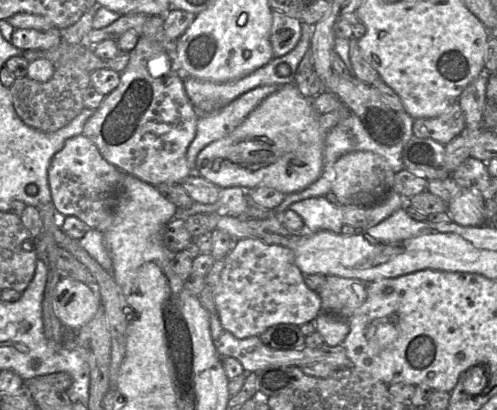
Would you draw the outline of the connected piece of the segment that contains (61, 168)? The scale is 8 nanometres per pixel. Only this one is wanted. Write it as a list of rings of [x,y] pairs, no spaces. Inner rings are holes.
[[[80,134],[69,138],[54,155],[48,168],[52,206],[59,217],[76,216],[88,229],[103,232],[113,222],[114,197],[120,188],[123,173],[107,162],[86,136]]]

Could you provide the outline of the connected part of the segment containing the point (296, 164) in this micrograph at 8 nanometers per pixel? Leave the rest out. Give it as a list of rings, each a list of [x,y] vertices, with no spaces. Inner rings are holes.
[[[295,83],[285,84],[266,97],[231,133],[204,147],[197,155],[195,169],[192,173],[196,173],[197,175],[205,178],[219,188],[237,186],[244,190],[249,190],[257,186],[268,186],[284,193],[285,195],[300,192],[314,183],[322,173],[325,139],[326,133],[320,127],[317,116],[313,110],[312,98],[303,96]]]

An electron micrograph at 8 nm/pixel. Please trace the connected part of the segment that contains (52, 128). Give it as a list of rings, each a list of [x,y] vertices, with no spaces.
[[[56,65],[49,81],[37,82],[24,76],[15,79],[10,92],[14,110],[27,126],[52,133],[66,126],[82,111],[85,107],[85,92],[89,86],[91,86],[89,72],[76,65]]]

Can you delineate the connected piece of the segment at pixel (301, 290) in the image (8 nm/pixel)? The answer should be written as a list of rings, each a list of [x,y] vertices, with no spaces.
[[[242,238],[233,244],[225,259],[214,302],[223,328],[239,339],[259,336],[269,327],[280,323],[301,326],[314,321],[322,311],[321,298],[304,282],[304,274],[295,264],[293,250],[256,238]]]

